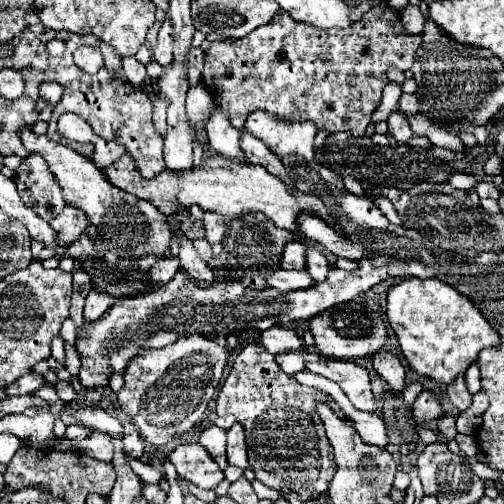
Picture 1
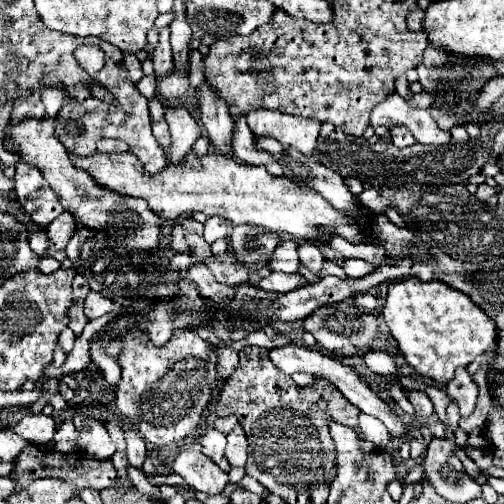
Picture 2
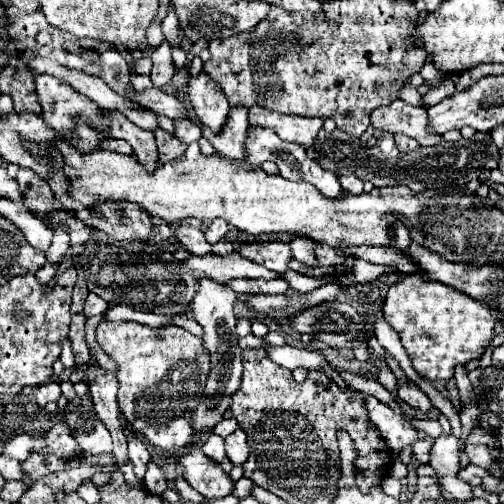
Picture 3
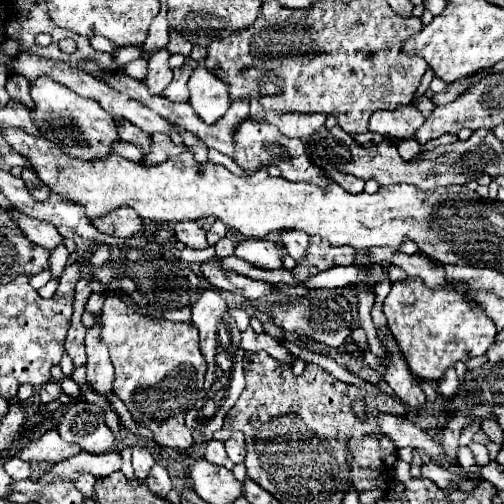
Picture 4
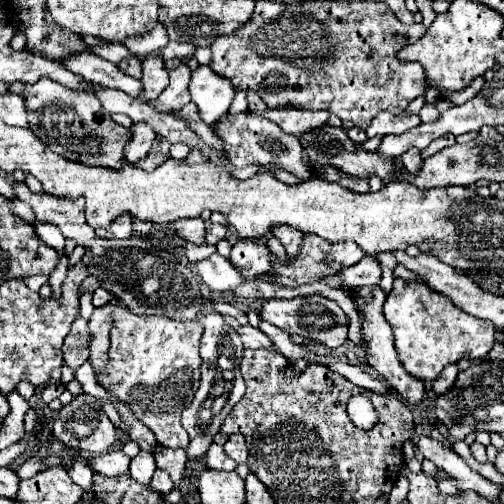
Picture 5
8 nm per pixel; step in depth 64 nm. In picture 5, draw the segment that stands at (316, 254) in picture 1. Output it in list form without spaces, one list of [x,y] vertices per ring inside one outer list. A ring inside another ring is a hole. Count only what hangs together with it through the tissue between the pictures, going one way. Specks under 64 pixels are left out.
[[[280,224],[280,228],[272,228],[272,234],[280,240],[280,244],[286,248],[288,256],[296,256],[300,252],[300,242],[304,238],[302,232],[294,230],[294,228],[284,228],[284,224]]]

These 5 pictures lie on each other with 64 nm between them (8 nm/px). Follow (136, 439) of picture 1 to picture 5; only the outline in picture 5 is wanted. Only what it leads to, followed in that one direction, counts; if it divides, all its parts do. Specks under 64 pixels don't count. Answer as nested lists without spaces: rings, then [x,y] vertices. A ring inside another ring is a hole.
[[[142,450],[136,458],[132,458],[130,476],[132,476],[134,480],[138,480],[138,484],[150,486],[150,480],[152,480],[154,470],[156,470],[156,462],[154,462],[152,452],[144,452],[144,450]]]

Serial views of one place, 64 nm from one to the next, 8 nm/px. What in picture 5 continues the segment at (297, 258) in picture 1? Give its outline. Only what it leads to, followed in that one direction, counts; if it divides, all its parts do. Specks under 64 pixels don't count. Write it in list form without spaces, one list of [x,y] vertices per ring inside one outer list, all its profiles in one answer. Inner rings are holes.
[[[238,240],[232,246],[230,262],[244,280],[252,280],[254,276],[270,270],[270,250],[258,240]]]

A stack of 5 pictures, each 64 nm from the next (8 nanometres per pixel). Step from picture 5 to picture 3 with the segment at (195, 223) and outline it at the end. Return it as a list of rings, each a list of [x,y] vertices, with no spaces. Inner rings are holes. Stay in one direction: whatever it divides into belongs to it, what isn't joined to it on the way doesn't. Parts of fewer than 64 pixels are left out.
[[[178,226],[176,230],[176,238],[180,240],[180,244],[184,248],[188,248],[192,254],[196,256],[206,256],[212,252],[212,246],[206,242],[204,232],[200,228],[192,228],[192,226]]]

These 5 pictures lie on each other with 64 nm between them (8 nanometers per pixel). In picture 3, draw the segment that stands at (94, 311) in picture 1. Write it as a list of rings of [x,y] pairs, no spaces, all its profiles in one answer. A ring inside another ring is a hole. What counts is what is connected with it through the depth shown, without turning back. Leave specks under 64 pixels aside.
[[[90,292],[88,294],[88,298],[86,298],[86,316],[90,318],[90,316],[102,316],[104,312],[106,312],[106,306],[108,306],[108,302],[106,300],[102,300],[98,294],[94,294],[94,292]]]

